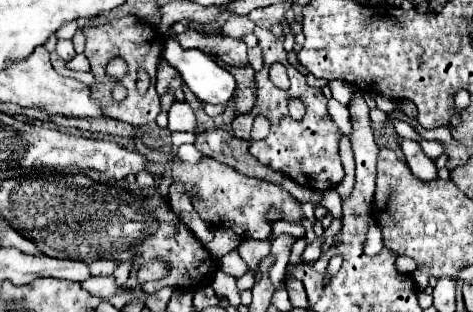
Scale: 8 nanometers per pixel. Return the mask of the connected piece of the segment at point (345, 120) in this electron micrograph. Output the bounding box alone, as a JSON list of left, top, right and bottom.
[327,99,351,139]

